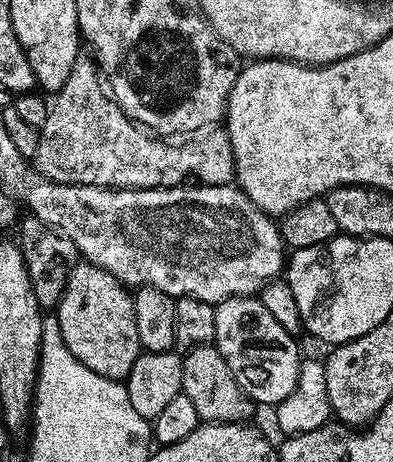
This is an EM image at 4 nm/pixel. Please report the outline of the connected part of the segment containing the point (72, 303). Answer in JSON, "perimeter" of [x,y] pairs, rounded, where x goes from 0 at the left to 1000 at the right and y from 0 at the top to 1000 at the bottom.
{"perimeter":[[[226,567],[188,574],[142,660],[153,723],[183,766],[224,801],[277,823],[318,825],[361,768],[356,723],[346,723],[346,680],[333,626],[275,584]]]}

